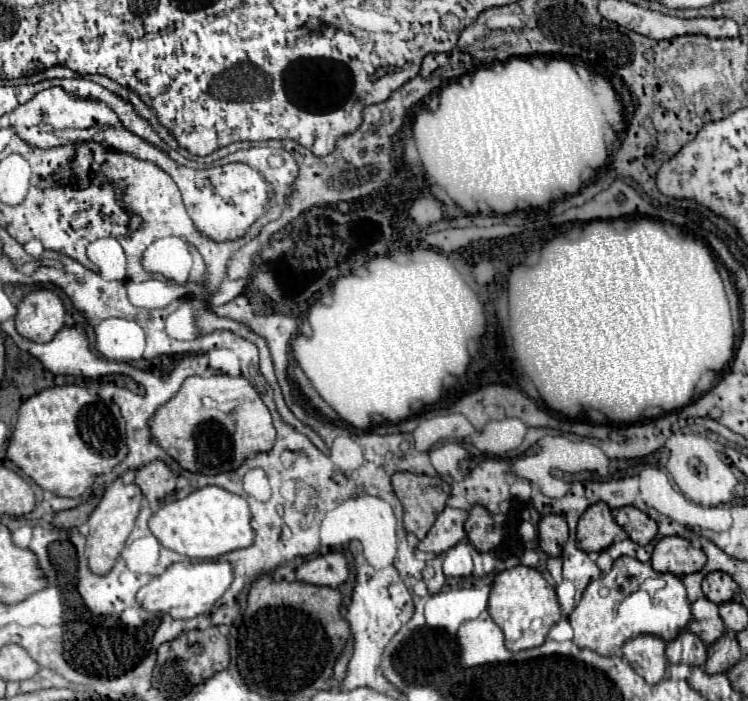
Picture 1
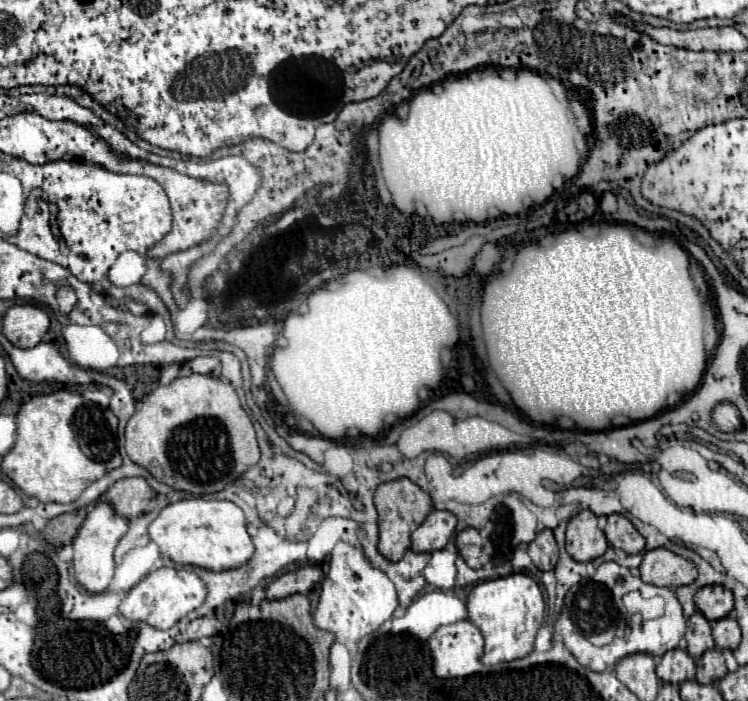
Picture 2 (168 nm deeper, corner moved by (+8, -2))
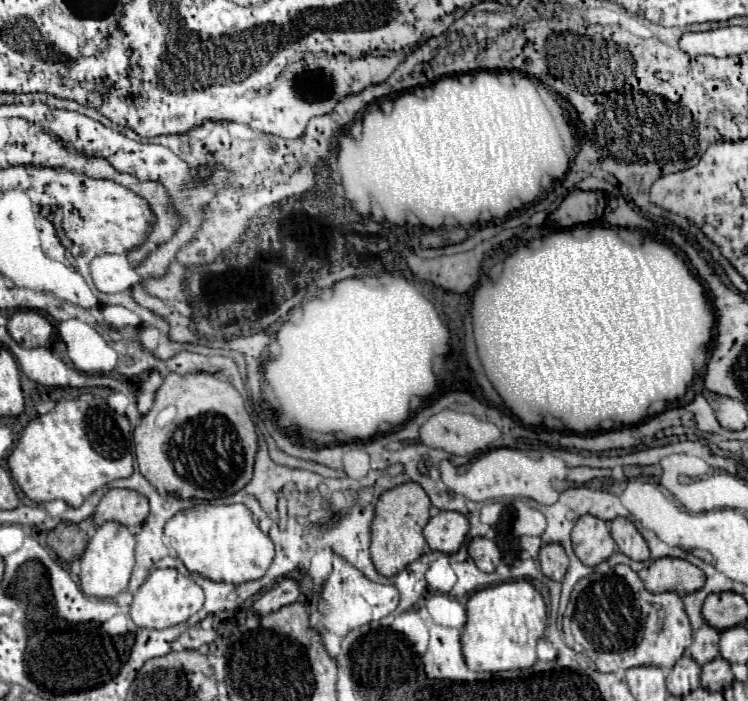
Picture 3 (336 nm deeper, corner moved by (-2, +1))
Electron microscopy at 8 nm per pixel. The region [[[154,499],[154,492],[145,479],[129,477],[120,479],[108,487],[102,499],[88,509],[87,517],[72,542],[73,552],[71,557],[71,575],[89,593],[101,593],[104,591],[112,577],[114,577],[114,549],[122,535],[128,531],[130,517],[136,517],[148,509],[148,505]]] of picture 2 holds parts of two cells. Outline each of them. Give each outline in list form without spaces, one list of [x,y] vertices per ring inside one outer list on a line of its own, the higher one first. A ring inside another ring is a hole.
[[[129,477],[120,479],[108,487],[102,499],[111,504],[123,519],[130,519],[148,509],[148,505],[154,499],[154,492],[145,479]]]
[[[103,499],[97,500],[97,503],[88,509],[87,517],[84,518],[72,542],[71,557],[74,556],[74,559],[70,559],[70,571],[72,577],[89,593],[101,593],[100,591],[104,591],[110,585],[114,577],[114,549],[126,531],[128,531],[128,521]]]

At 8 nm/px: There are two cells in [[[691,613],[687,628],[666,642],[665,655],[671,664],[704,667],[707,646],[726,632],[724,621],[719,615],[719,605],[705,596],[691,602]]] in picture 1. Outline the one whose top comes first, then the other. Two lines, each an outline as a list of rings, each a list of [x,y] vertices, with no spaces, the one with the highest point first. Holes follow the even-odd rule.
[[[705,596],[691,602],[691,613],[687,628],[707,645],[717,641],[726,632],[724,621],[719,615],[719,605],[712,603]]]
[[[686,628],[666,642],[667,662],[704,667],[707,658],[707,646],[706,642]]]

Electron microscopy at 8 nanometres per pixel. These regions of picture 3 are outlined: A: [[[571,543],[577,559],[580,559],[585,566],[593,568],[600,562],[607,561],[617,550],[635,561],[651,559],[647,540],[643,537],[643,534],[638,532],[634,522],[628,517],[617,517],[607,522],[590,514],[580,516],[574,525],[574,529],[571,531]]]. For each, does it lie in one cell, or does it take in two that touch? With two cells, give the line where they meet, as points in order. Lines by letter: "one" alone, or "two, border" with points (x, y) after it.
A: two, border (608, 522), (611, 538), (618, 549)

